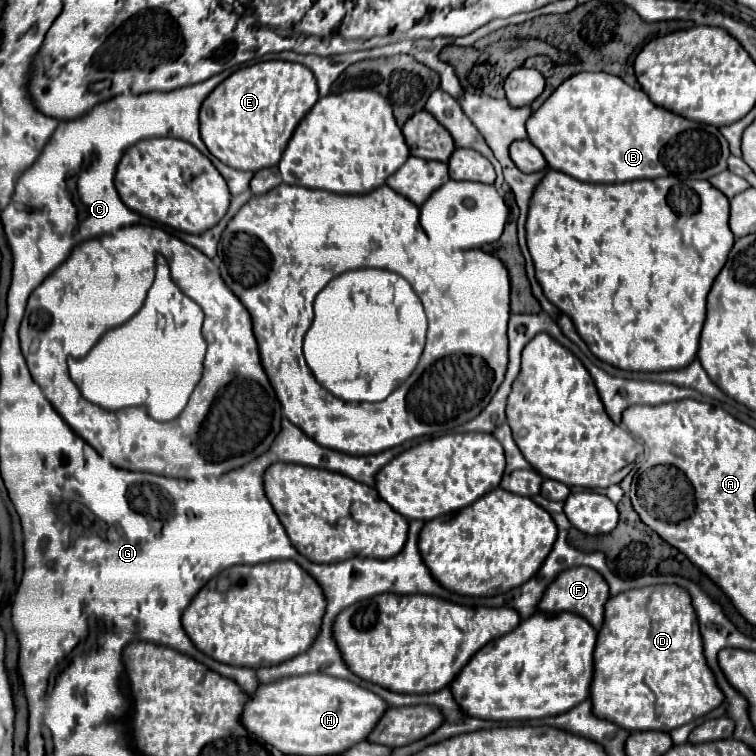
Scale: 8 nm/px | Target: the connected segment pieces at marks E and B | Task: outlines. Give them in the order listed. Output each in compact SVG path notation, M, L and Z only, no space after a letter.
M284 60L258 62L236 70L212 90L200 108L200 134L210 154L220 162L236 170L254 172L278 164L294 128L316 100L316 78L306 66Z
M580 72L564 80L548 96L548 100L536 112L532 112L530 120L526 122L526 132L528 140L542 152L550 168L582 182L628 182L660 176L708 180L716 172L728 168L726 160L730 156L728 142L718 128L676 116L652 104L642 90L634 90L618 76L606 72Z

